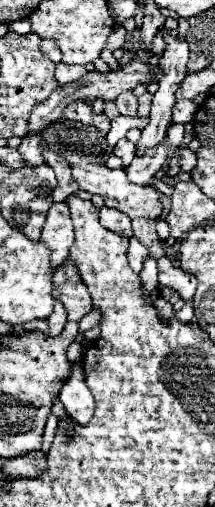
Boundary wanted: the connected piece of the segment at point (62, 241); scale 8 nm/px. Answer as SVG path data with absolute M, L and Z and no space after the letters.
M54 202L48 210L46 224L42 228L42 242L52 250L52 266L60 266L68 258L74 242L74 226L66 202Z

